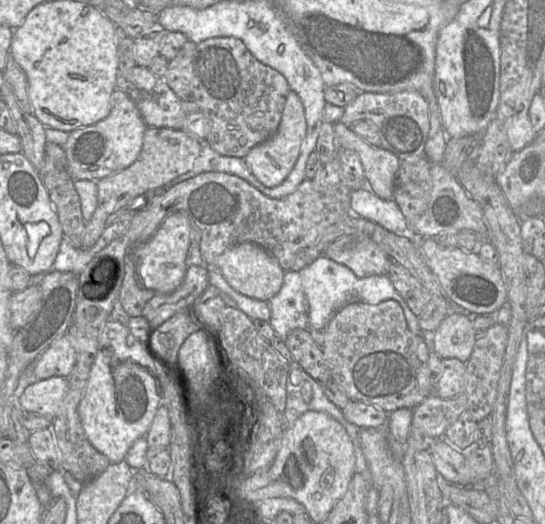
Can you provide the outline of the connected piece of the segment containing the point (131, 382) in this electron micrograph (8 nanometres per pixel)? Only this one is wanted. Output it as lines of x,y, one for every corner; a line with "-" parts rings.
106,320
99,327
97,353
79,403
78,413
90,443
104,454
111,464
124,460
132,444
138,438
146,436
160,406
161,387
155,376
153,355
151,347
135,339
126,325

